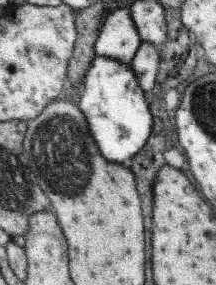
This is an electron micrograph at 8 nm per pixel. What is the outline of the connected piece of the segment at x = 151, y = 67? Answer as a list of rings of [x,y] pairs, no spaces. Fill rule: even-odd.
[[[141,42],[129,65],[132,67],[144,95],[149,96],[154,84],[154,76],[157,75],[159,69],[158,48],[149,42]]]

